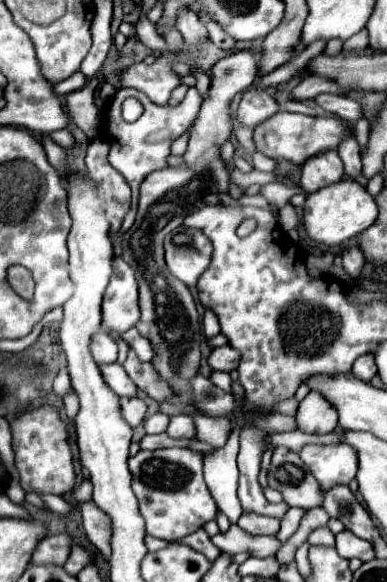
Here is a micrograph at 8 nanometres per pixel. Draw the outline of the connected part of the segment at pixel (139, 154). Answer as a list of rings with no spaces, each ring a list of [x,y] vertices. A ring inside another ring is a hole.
[[[194,86],[188,90],[184,102],[178,104],[178,106],[168,106],[168,104],[166,104],[166,106],[156,106],[156,104],[152,104],[152,102],[146,98],[146,94],[142,94],[140,90],[122,88],[122,90],[118,90],[118,92],[114,94],[114,98],[112,98],[112,100],[108,102],[108,106],[104,108],[104,124],[102,124],[102,126],[104,126],[106,134],[110,134],[110,136],[104,136],[104,140],[110,144],[108,160],[110,160],[110,164],[126,178],[126,182],[128,182],[130,188],[132,188],[132,208],[130,208],[130,212],[126,214],[120,232],[126,232],[126,230],[134,224],[136,208],[138,208],[138,188],[140,188],[142,180],[144,180],[150,172],[168,166],[168,164],[166,164],[166,158],[168,158],[168,154],[170,154],[170,144],[190,128],[192,120],[194,120],[196,114],[198,114],[200,104],[202,104],[202,96],[198,94],[198,90],[196,90]],[[128,96],[138,98],[138,100],[142,102],[142,106],[144,106],[142,116],[140,116],[136,122],[124,122],[124,120],[122,120],[122,110],[120,110],[120,106],[122,106],[122,102],[124,102]]]

